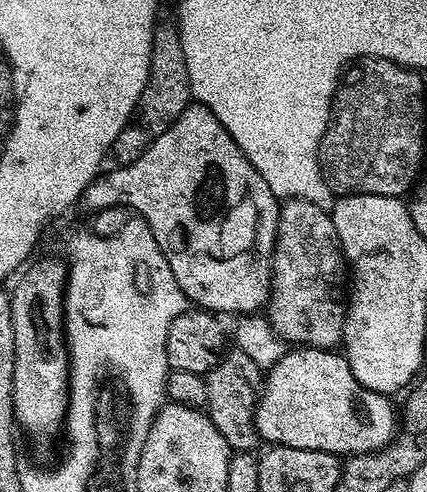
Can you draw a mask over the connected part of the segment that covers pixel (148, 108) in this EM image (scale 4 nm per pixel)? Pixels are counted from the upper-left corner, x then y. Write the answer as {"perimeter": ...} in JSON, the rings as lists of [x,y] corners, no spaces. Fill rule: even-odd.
{"perimeter":[[[157,24],[152,30],[152,50],[146,87],[136,105],[134,120],[118,135],[118,139],[112,145],[111,156],[117,157],[120,165],[128,165],[134,159],[138,159],[142,151],[150,147],[155,137],[162,135],[162,131],[169,129],[180,118],[182,111],[192,100],[190,75],[186,71],[186,55],[182,51],[179,28],[175,24]]]}

